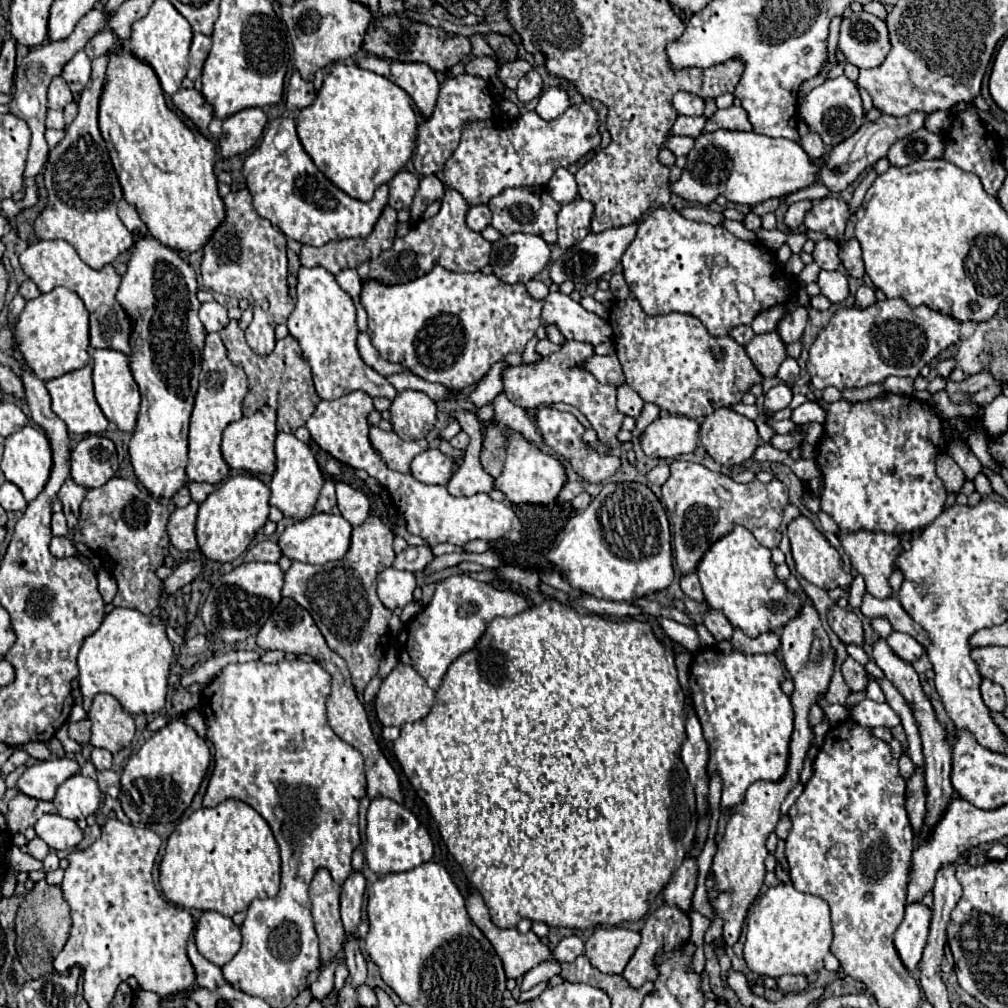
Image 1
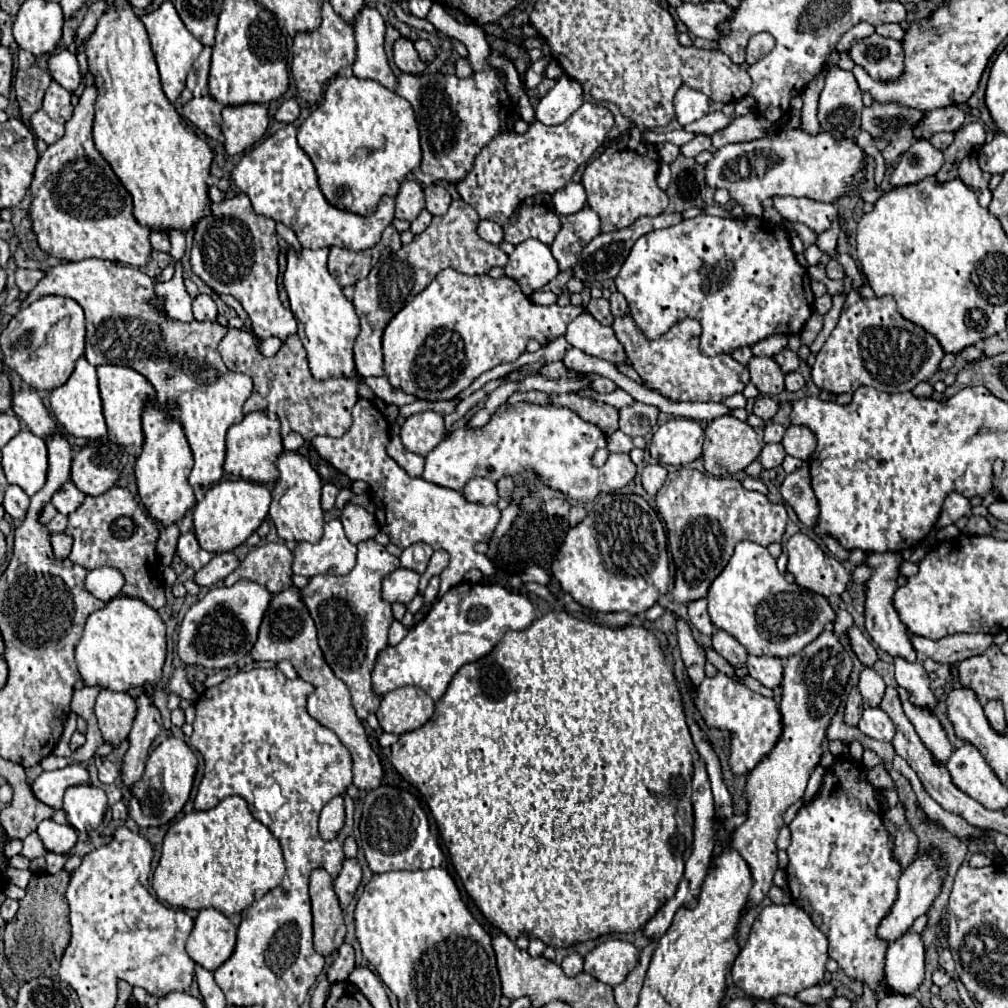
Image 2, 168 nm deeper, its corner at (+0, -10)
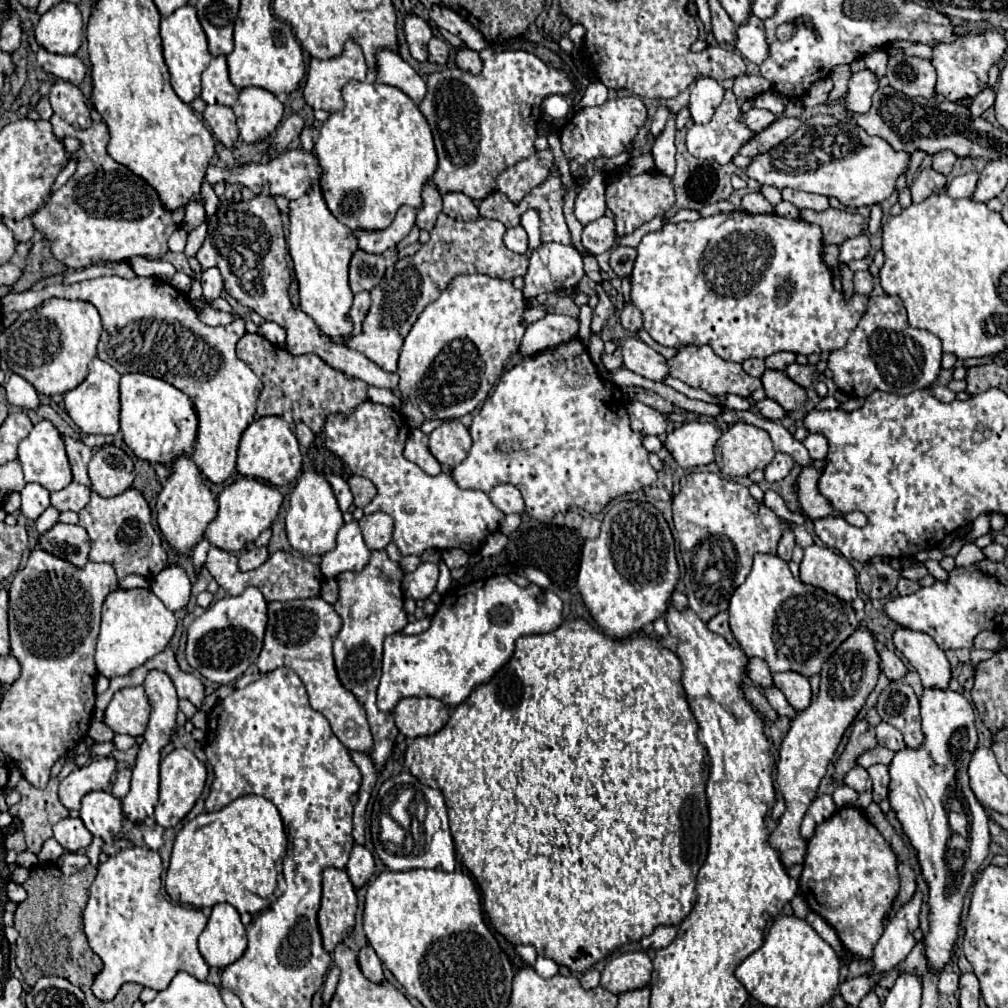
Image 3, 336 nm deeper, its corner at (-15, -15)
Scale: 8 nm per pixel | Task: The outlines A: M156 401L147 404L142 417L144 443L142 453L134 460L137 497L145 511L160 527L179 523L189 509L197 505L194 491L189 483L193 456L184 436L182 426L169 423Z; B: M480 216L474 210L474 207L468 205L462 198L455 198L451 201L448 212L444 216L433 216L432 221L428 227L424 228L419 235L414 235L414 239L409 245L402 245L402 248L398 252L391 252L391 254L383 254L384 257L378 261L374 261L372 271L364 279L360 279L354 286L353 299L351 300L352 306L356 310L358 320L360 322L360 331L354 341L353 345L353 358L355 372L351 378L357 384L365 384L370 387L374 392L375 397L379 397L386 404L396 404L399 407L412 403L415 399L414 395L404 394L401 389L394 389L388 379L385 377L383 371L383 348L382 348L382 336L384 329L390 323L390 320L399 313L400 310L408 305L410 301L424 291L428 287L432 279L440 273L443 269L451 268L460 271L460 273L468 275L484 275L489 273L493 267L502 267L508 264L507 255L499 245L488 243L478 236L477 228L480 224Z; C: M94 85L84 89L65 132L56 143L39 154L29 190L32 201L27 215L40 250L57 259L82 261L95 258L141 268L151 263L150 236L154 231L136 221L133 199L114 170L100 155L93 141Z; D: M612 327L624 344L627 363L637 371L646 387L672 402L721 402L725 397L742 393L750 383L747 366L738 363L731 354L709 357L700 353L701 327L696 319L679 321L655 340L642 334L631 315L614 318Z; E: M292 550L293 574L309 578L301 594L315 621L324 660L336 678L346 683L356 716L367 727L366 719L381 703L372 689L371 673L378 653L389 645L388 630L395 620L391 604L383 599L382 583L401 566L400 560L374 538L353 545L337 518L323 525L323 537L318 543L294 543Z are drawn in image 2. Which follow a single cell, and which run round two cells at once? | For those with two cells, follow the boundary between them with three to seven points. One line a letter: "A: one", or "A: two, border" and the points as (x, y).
A: one
B: two, border (355, 370), (357, 369), (364, 376), (383, 374)
C: one
D: one
E: two, border (357, 545), (355, 565), (345, 574), (319, 573), (309, 578)

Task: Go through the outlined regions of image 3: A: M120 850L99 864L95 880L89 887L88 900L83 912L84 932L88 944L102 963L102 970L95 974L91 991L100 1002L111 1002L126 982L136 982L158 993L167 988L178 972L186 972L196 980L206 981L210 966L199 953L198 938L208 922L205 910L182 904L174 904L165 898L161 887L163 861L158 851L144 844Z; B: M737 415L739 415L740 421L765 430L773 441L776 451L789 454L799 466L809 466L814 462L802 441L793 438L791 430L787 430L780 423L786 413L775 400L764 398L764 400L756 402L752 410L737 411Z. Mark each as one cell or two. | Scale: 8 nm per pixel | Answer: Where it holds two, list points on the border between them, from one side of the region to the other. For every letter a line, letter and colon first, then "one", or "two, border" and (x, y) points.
A: one
B: two, border (752, 409), (764, 417), (773, 421), (779, 421)

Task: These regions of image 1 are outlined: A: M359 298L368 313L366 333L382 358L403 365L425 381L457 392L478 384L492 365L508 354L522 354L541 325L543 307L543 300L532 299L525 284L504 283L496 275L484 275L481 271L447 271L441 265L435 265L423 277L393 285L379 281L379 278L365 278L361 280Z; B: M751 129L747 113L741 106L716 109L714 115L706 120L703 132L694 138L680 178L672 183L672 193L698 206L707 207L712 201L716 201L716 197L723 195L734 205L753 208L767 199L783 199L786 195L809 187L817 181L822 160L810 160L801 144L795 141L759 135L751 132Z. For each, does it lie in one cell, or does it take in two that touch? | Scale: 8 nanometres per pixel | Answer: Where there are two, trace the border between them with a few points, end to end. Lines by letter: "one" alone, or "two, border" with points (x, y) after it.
A: one
B: two, border (704, 130), (712, 131), (717, 128), (726, 128), (750, 132)

